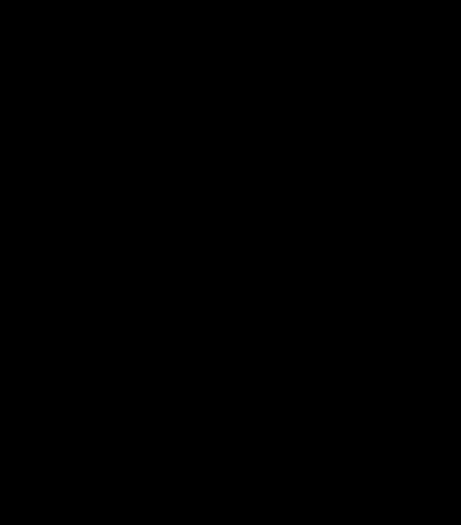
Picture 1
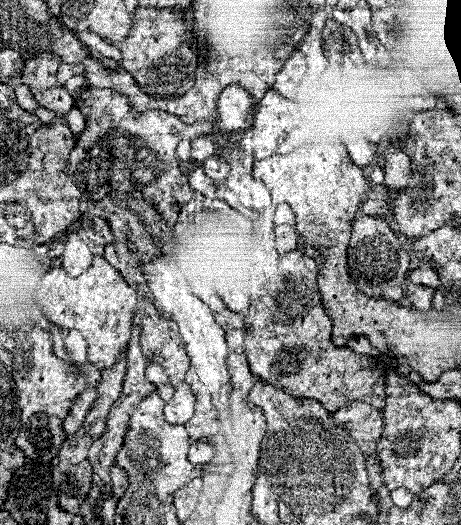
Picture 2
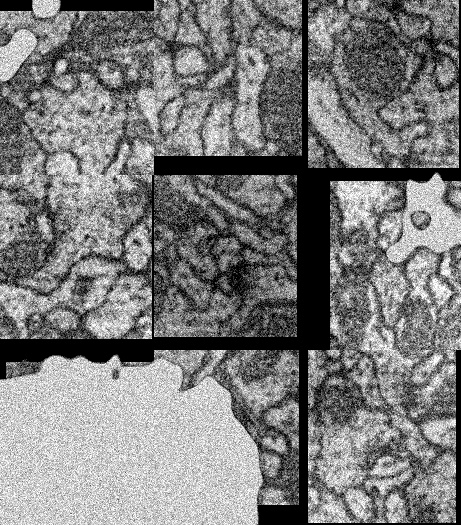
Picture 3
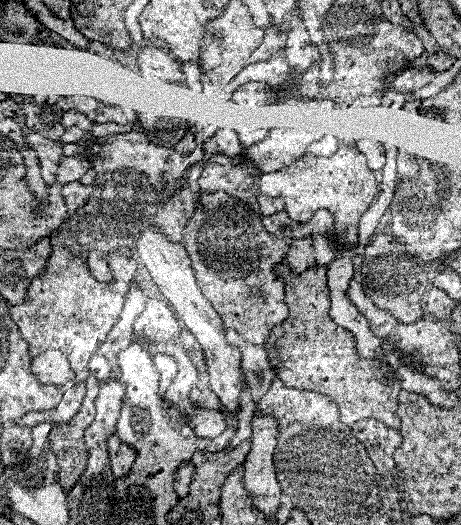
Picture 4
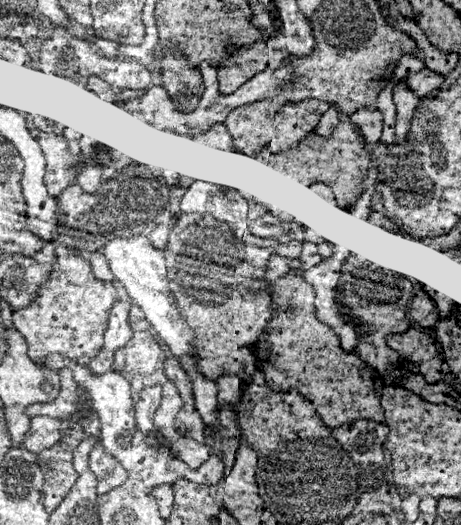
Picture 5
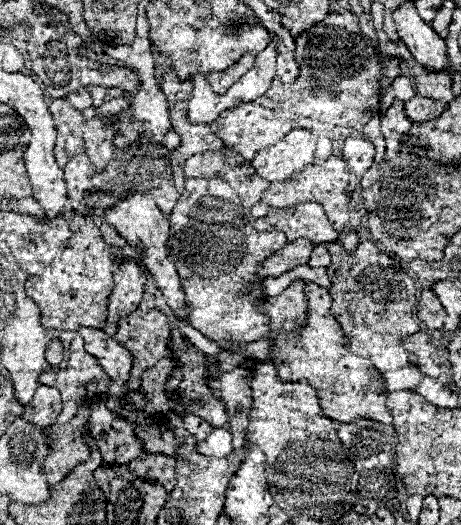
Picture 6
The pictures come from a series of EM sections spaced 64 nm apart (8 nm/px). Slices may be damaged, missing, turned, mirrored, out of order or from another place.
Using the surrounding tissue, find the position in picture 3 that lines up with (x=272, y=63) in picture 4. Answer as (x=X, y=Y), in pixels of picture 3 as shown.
(x=105, y=253)

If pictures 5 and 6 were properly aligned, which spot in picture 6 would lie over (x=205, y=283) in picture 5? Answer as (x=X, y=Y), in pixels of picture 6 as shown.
(x=212, y=256)

